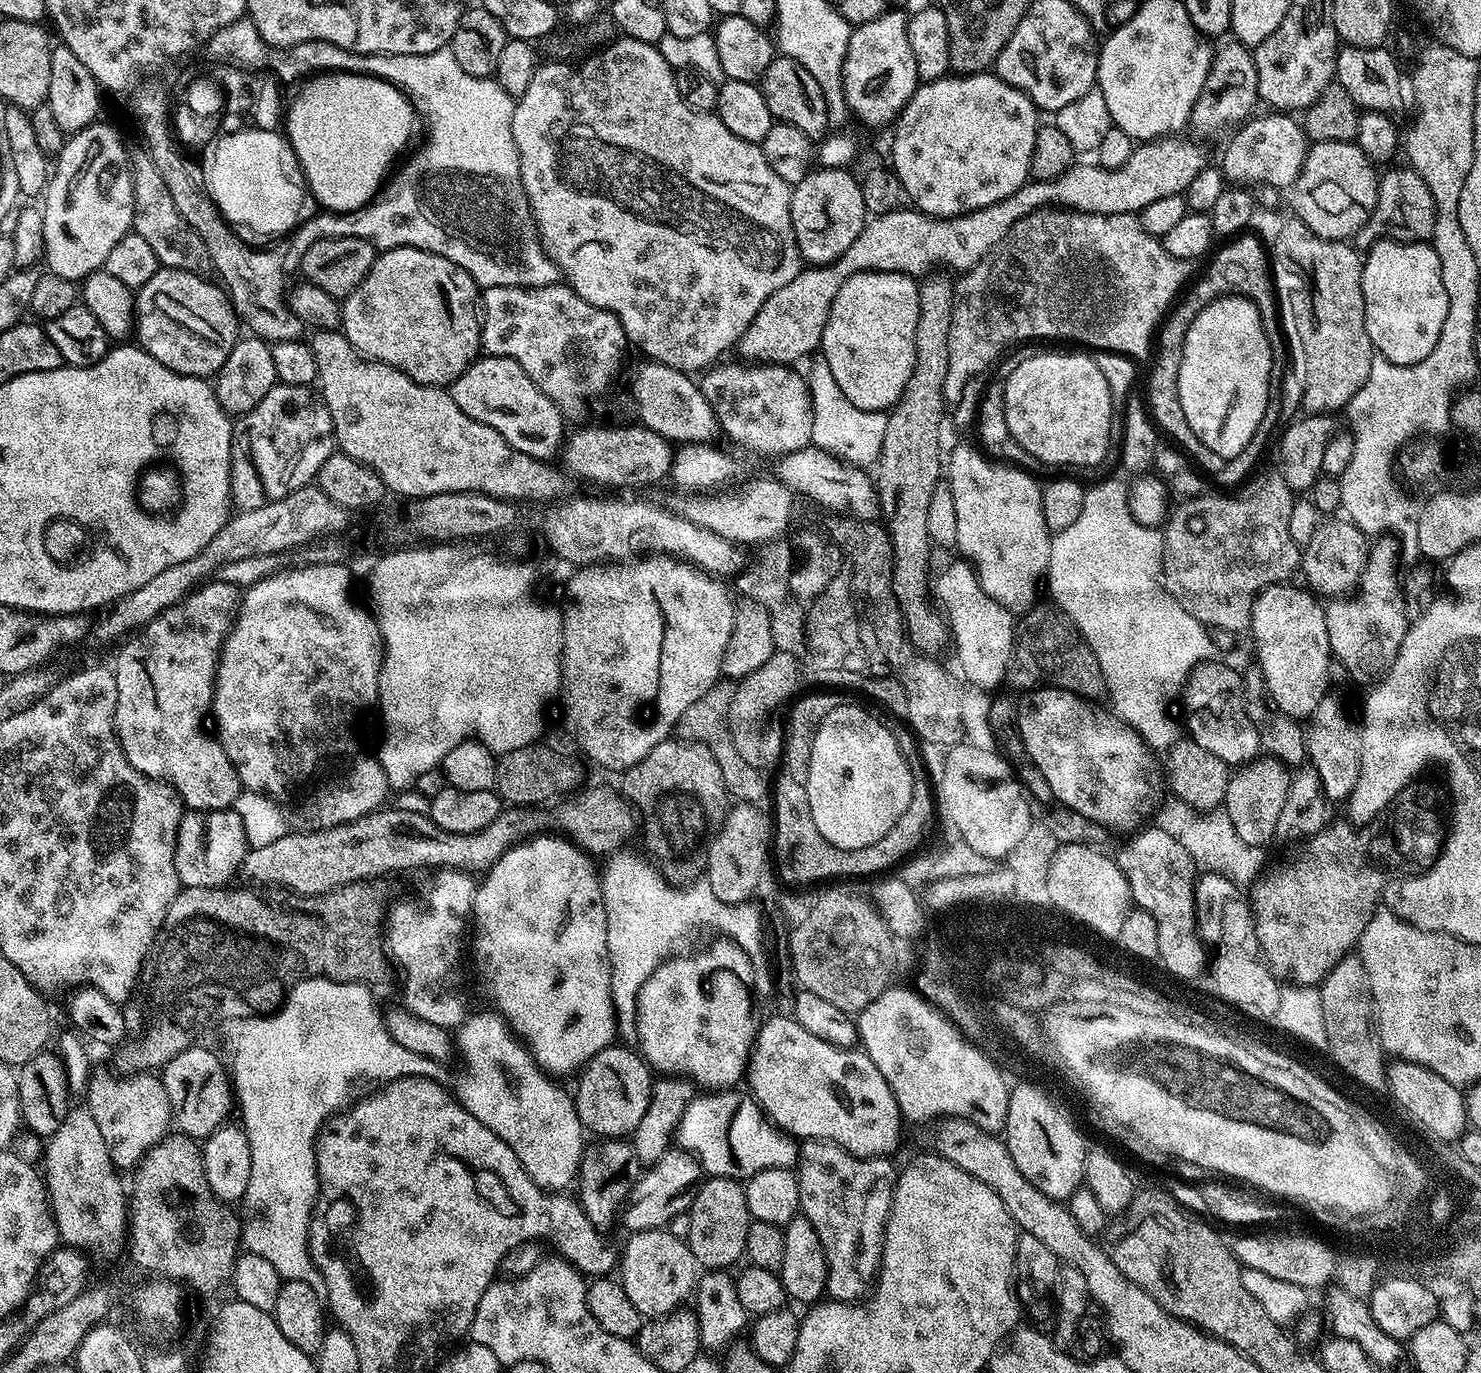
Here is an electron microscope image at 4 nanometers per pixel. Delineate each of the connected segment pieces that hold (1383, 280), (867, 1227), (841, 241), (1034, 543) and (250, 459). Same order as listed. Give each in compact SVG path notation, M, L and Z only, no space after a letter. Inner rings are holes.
M1378 240L1367 249L1363 261L1364 317L1373 349L1391 364L1422 362L1438 343L1448 309L1438 254L1428 242Z
M805 1139L799 1145L798 1175L796 1181L798 1182L798 1194L800 1195L800 1212L808 1219L810 1226L814 1226L814 1230L818 1234L818 1242L822 1242L822 1250L828 1263L828 1286L826 1292L833 1300L842 1300L845 1302L859 1301L873 1287L874 1281L880 1271L880 1256L884 1253L884 1228L888 1224L888 1215L892 1209L892 1192L896 1189L896 1177L898 1175L897 1165L892 1165L890 1161L891 1159L888 1158L855 1156L846 1151L845 1148L838 1147L831 1140Z
M847 167L809 170L806 178L792 188L790 218L801 261L812 266L834 262L846 254L850 242L864 228L866 209L861 181L851 176Z
M960 444L946 456L946 483L954 494L954 514L958 514L955 547L960 548L959 555L976 569L982 590L1013 614L1023 614L1037 603L1036 587L1039 584L1041 587L1050 562L1052 536L1042 514L1041 485L1036 484L1036 479L1035 475L989 460L976 446Z
M275 384L254 410L243 413L233 423L232 434L230 500L241 512L253 512L269 500L280 500L311 485L322 462L334 451L332 419L327 406L315 391L299 384ZM276 439L284 440L284 444L272 445L268 441ZM260 468L268 468L268 492L264 489Z

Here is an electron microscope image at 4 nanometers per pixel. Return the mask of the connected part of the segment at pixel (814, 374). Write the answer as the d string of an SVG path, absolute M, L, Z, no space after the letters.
M822 358L813 359L812 362L806 371L808 391L812 393L812 444L847 464L875 465L880 459L882 438L886 435L888 412L871 412L854 406L854 402L842 394L838 382L834 382L834 374L830 374L828 363Z

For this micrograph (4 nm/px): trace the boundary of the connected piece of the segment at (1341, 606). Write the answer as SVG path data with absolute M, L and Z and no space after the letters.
M1381 535L1369 547L1368 561L1358 587L1347 598L1329 599L1324 610L1333 657L1346 666L1353 681L1356 679L1363 686L1371 685L1387 672L1402 646L1410 623L1404 608L1402 580L1396 577L1400 548L1391 539L1395 540L1391 535Z

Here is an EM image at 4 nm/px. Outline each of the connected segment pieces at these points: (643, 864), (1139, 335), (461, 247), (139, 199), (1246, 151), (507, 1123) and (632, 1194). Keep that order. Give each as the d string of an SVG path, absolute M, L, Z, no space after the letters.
M620 850L607 857L608 865L600 876L600 889L606 910L606 946L608 968L612 971L612 1001L621 1033L635 1033L636 998L642 982L659 964L673 955L676 943L687 937L688 924L700 916L700 908L708 904L708 912L716 908L712 904L714 890L707 879L700 878L691 886L677 886L664 879L655 863L635 856L629 850Z
M1040 209L1026 218L1019 219L1012 231L1004 237L1004 241L994 246L984 257L968 269L955 281L956 293L952 299L952 321L950 322L950 342L948 343L948 365L946 366L946 382L944 383L944 399L955 406L962 397L962 388L971 379L984 374L984 371L1007 350L1011 344L1018 344L1036 338L1062 338L1076 340L1088 344L1097 351L1118 352L1129 359L1140 362L1152 350L1152 343L1161 319L1167 315L1169 308L1177 299L1178 293L1189 283L1194 268L1191 260L1176 260L1164 249L1157 237L1140 225L1139 219L1131 212L1119 212L1110 216L1099 216L1096 213L1077 212L1071 209Z
M451 47L439 48L437 52L430 54L418 54L417 56L362 56L352 58L352 66L364 66L364 74L369 76L378 76L382 80L389 80L391 84L396 85L409 100L412 101L413 109L428 123L428 141L424 148L420 148L408 161L403 161L399 165L400 169L406 174L406 182L402 182L402 192L400 200L394 202L392 208L388 208L386 218L380 220L358 220L352 228L352 236L357 236L363 240L371 240L377 249L387 250L390 248L417 248L426 250L430 254L438 254L466 270L470 278L481 289L493 288L494 286L518 286L519 288L540 288L543 284L555 284L558 280L558 269L548 255L544 253L544 248L540 245L540 233L536 230L536 219L532 217L532 208L528 205L528 195L524 192L524 187L520 181L520 159L514 146L512 137L512 109L514 107L513 97L502 90L502 86L495 78L487 76L471 76L458 66L454 58Z
M143 146L128 148L128 164L132 167L132 189L134 190L134 214L132 215L132 231L150 245L150 250L158 258L161 266L174 270L186 270L199 273L200 260L207 257L208 251L202 238L188 223L170 199L170 190L162 182L158 174L158 166L154 166L154 158Z
M1268 114L1249 119L1231 133L1232 141L1224 148L1222 171L1229 181L1240 186L1269 184L1281 190L1291 189L1304 165L1306 133L1291 115Z
M487 1011L465 1015L455 1029L454 1048L460 1051L464 1063L456 1076L456 1101L514 1150L518 1162L539 1188L559 1193L577 1179L586 1129L578 1118L573 1097L541 1070L503 1019L495 1011Z
M679 1146L669 1147L668 1151L661 1154L645 1172L648 1173L637 1184L631 1185L622 1208L622 1220L629 1224L632 1232L668 1226L672 1218L681 1211L676 1199L697 1179L696 1184L702 1176L699 1160Z

